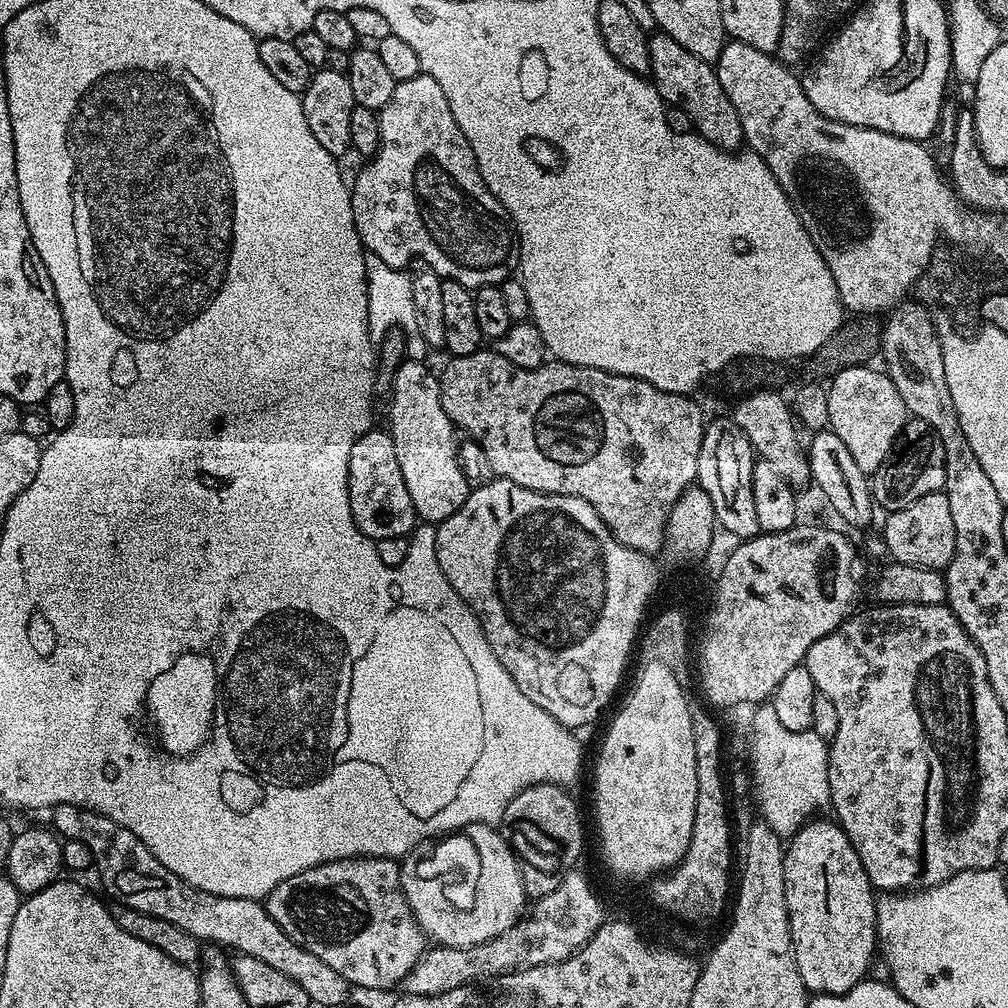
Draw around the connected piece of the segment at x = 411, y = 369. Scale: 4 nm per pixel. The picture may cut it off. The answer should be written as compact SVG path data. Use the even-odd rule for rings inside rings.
M405 359L395 369L392 380L392 409L388 412L387 427L392 433L394 454L398 454L398 466L402 470L402 478L406 478L406 490L410 490L410 502L414 502L414 510L421 521L439 525L450 518L466 502L470 491L470 483L463 474L457 456L458 435L452 420L442 410L440 397L440 381L437 373L427 368L427 363Z

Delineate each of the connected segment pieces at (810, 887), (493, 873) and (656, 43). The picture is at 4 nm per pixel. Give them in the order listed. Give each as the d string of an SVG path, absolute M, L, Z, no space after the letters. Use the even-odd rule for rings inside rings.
M813 818L787 841L784 854L784 885L788 925L792 931L792 953L809 993L842 995L869 975L872 955L877 955L876 902L877 893L854 850L848 835L835 819Z
M470 824L466 835L470 842L474 842L474 850L478 850L478 894L474 894L474 906L470 906L468 912L448 910L448 913L415 913L416 921L425 933L448 932L449 938L452 939L449 941L457 948L478 946L490 938L498 938L498 934L510 930L510 926L518 923L526 912L522 865L504 839L503 831L491 824Z
M657 31L649 35L650 79L656 85L658 94L665 105L682 110L692 120L693 129L703 140L709 140L715 148L736 150L744 144L742 122L738 118L738 110L726 98L722 90L722 82L718 82L716 69L711 63L686 50L686 46L678 46L674 38Z

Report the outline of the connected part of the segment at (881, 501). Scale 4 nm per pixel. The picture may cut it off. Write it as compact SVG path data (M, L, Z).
M909 419L896 439L896 445L890 450L886 462L871 473L870 487L872 498L877 509L884 508L885 513L897 512L910 502L918 502L922 494L930 494L943 489L946 478L946 458L942 450L942 438L938 438L930 422Z

